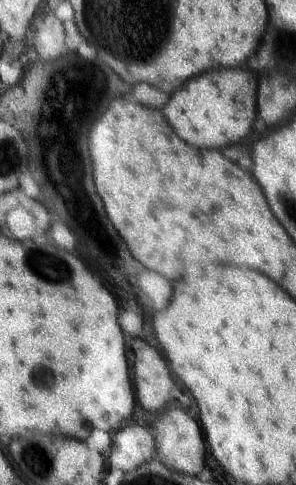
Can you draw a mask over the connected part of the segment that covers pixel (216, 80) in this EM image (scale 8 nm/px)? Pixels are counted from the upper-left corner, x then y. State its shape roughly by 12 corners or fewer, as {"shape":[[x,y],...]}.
{"shape":[[204,72],[162,112],[184,142],[240,142],[257,118],[256,76]]}

